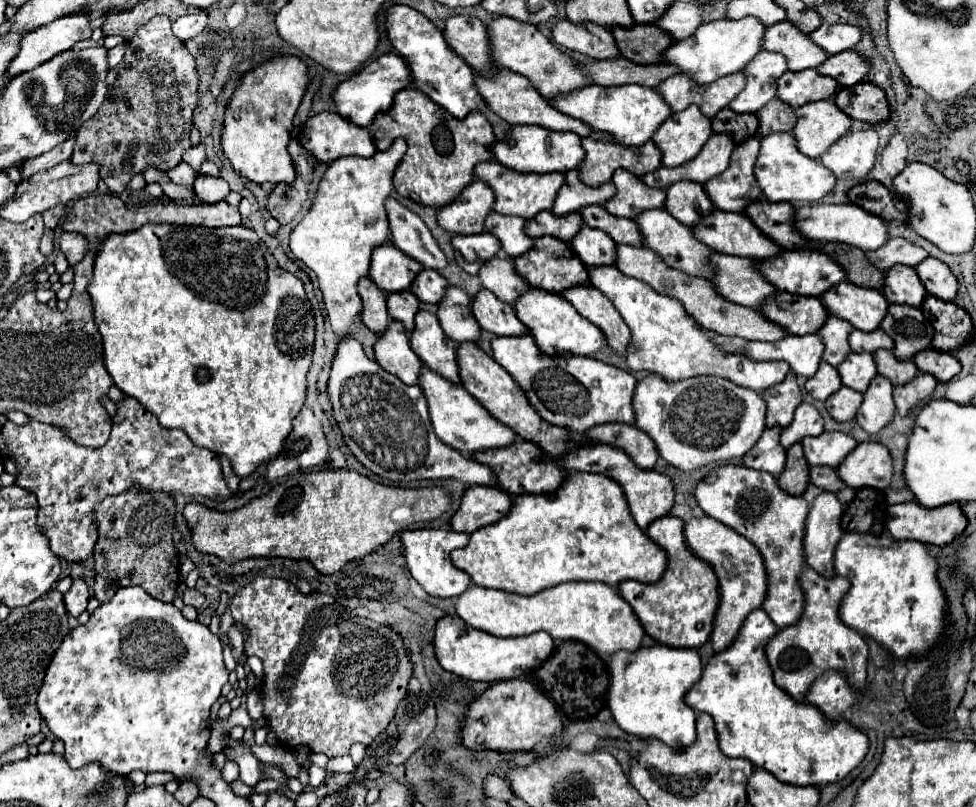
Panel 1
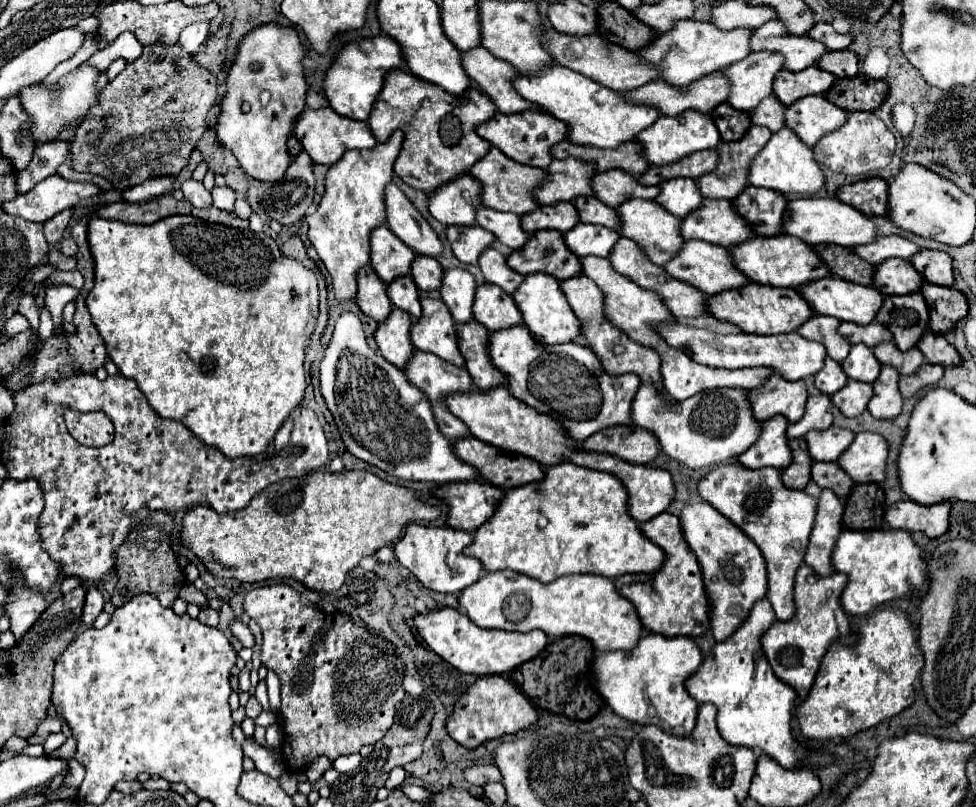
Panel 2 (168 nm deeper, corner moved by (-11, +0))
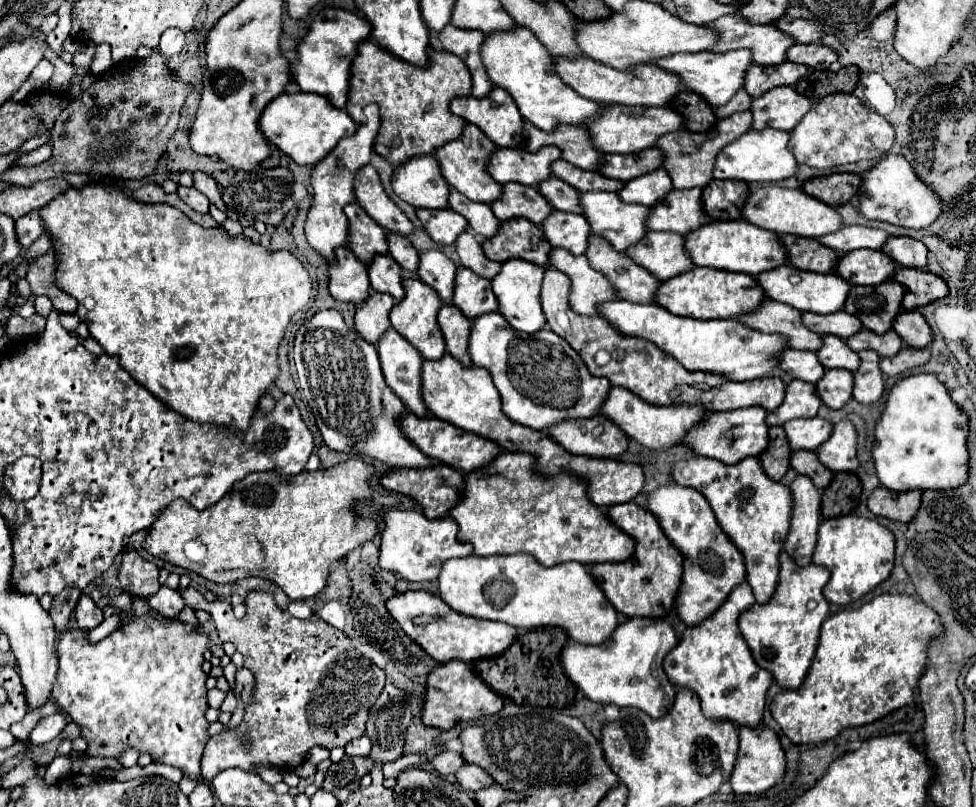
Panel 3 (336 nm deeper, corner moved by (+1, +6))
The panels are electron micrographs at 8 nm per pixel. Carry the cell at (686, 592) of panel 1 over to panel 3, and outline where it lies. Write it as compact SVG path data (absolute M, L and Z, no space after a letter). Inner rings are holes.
M633 502L607 508L607 518L617 528L621 528L627 536L631 536L635 540L635 552L625 562L593 564L591 576L595 578L599 588L605 592L609 602L615 606L615 610L625 614L627 618L633 618L633 616L661 618L661 616L669 614L673 610L675 594L681 584L683 558L681 558L679 550L663 534L657 518L651 516L649 510L639 508Z

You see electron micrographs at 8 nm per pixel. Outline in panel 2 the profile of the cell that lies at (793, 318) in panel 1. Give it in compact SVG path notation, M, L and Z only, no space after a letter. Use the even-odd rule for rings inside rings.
M751 282L751 288L743 288L743 292L723 292L723 296L709 296L707 306L711 308L711 316L733 322L743 332L749 334L797 332L813 316L813 308L809 306L809 302L803 298L799 290L771 288L755 282Z

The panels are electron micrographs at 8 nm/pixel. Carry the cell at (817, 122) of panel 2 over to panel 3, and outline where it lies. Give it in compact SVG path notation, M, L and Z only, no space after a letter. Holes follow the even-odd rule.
M791 86L773 88L759 98L751 98L749 110L753 114L753 130L775 128L791 132L809 108L811 100L797 94Z

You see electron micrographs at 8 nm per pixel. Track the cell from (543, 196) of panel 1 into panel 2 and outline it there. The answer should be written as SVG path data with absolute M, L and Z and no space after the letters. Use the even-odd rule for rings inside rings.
M491 148L489 154L475 162L469 170L469 174L477 180L481 180L483 184L483 206L489 206L493 210L499 212L513 212L513 214L529 214L539 210L539 200L535 200L535 188L539 188L539 184L543 184L543 180L547 180L547 172L539 170L539 168L531 168L531 166L521 166L517 162L513 162L511 158L507 158L501 150Z

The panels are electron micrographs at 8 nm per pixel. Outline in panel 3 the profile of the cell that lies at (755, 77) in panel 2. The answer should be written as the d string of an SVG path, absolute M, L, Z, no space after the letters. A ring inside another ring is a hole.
M733 50L727 54L715 54L715 52L679 52L679 54L669 54L669 56L661 56L661 58L653 58L651 64L659 66L665 72L675 74L683 86L695 94L699 94L701 98L705 98L705 102L713 108L723 106L723 102L731 100L731 96L743 88L743 74L747 70L747 66L751 66L751 52L747 50Z

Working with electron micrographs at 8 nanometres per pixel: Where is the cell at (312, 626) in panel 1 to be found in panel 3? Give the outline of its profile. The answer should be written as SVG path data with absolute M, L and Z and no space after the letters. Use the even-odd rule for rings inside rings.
M193 588L181 590L181 596L185 598L189 608L205 610L213 616L221 642L235 644L237 652L241 652L245 658L243 666L249 668L255 676L255 690L245 706L243 722L231 732L211 736L211 740L205 746L201 758L201 778L205 782L211 782L219 772L227 768L241 768L253 774L257 774L259 766L295 770L301 762L305 762L313 746L325 746L331 750L337 746L345 746L349 740L365 732L369 708L375 704L375 698L381 694L385 686L385 672L373 666L367 658L363 658L341 630L329 626L319 616L311 616L309 620L293 618L289 612L283 612L275 606L273 596L269 592L249 592L249 596L245 598L247 616L243 620L233 618L231 608L227 608L225 602L207 602L203 594ZM243 740L249 740L251 746L245 748Z

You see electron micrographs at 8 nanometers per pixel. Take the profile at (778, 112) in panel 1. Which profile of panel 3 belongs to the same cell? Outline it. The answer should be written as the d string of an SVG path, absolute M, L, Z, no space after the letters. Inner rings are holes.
M741 88L741 90L739 90L727 104L715 108L715 116L717 116L717 118L725 118L725 116L729 116L729 114L749 110L749 106L751 106L751 96L745 94L745 90Z

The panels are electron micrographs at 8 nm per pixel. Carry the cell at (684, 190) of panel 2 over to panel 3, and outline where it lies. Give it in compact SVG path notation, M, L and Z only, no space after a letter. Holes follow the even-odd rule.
M659 168L659 170L653 170L651 174L643 174L639 178L625 182L623 188L619 190L619 198L623 202L655 206L655 202L665 198L669 190L673 190L671 178L663 168Z

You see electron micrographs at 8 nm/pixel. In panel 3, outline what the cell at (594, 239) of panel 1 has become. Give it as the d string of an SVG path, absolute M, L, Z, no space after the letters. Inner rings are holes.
M571 212L549 214L543 220L541 228L547 242L553 248L565 248L575 256L583 254L587 248L589 226L587 226L587 220L579 214L571 214Z

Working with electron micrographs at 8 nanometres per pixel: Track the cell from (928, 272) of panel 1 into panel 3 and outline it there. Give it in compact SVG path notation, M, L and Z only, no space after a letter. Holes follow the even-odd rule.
M889 236L881 248L891 260L907 268L925 268L927 266L927 248L923 242L909 236Z

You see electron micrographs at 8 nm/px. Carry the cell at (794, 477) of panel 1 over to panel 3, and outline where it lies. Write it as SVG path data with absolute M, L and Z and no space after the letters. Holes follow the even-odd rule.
M771 426L769 446L759 456L765 474L773 480L781 480L781 476L789 470L789 456L791 456L791 448L787 446L785 430L781 426Z

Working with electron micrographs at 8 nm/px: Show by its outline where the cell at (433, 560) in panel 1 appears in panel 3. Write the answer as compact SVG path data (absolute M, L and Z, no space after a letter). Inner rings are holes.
M391 508L383 512L383 520L385 520L385 528L381 532L379 566L383 570L399 574L405 580L411 582L435 580L445 560L473 554L473 546L469 542L457 540L457 524L449 516L429 520L415 510Z

